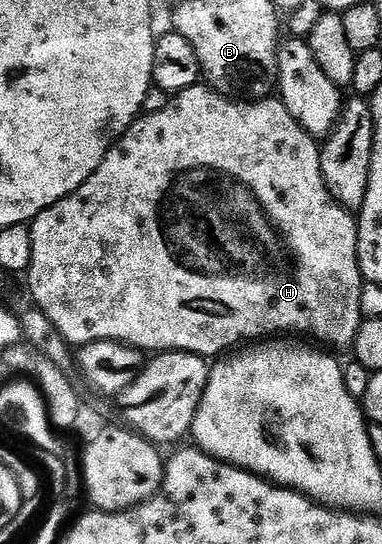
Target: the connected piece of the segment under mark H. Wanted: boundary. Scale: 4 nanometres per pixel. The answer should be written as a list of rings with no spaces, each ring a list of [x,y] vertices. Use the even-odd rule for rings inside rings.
[[[199,82],[177,93],[171,100],[174,101],[167,108],[147,111],[139,116],[111,148],[92,178],[84,182],[84,186],[80,186],[68,198],[48,206],[48,210],[41,212],[29,225],[32,234],[32,262],[28,269],[30,292],[34,295],[33,303],[50,320],[53,331],[73,346],[117,340],[146,354],[192,352],[203,358],[221,357],[237,349],[243,342],[258,342],[263,338],[290,334],[286,332],[307,332],[331,344],[326,345],[331,349],[342,348],[345,344],[346,347],[353,345],[364,319],[364,277],[358,264],[358,222],[355,213],[343,208],[328,190],[322,173],[319,141],[302,129],[300,122],[292,118],[286,105],[278,98],[254,98],[247,102],[216,92]]]

